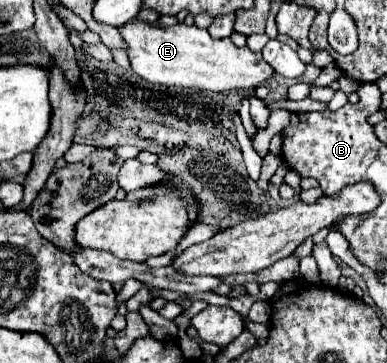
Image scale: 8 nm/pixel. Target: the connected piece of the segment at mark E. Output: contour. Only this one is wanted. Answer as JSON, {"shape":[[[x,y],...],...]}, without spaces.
{"shape":[[[131,20],[125,26],[119,28],[121,36],[129,44],[129,60],[133,64],[133,72],[147,82],[153,84],[165,84],[165,86],[179,86],[179,88],[195,88],[195,90],[209,90],[209,92],[227,92],[227,90],[251,90],[261,84],[265,84],[275,70],[263,60],[261,54],[251,52],[247,46],[237,48],[229,38],[213,40],[207,30],[201,30],[197,26],[187,24],[175,24],[175,26],[159,26],[149,22],[137,22]]]}

